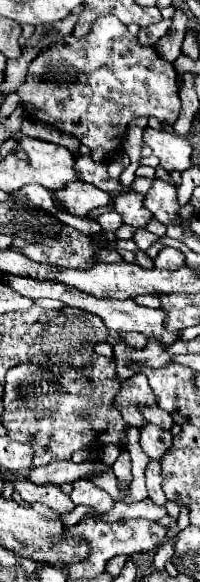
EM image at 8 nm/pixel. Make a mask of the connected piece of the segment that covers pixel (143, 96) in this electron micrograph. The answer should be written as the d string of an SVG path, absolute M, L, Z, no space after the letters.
M103 17L99 19L89 35L73 37L65 45L53 45L43 51L37 59L31 61L25 83L17 89L21 97L23 109L33 115L31 119L53 125L59 131L75 135L83 145L91 149L91 157L95 161L105 161L113 151L119 151L121 137L125 135L125 127L139 115L153 115L159 121L173 125L177 121L181 101L177 95L177 72L169 61L161 59L155 47L145 47L137 41L135 35L117 19L117 17Z

